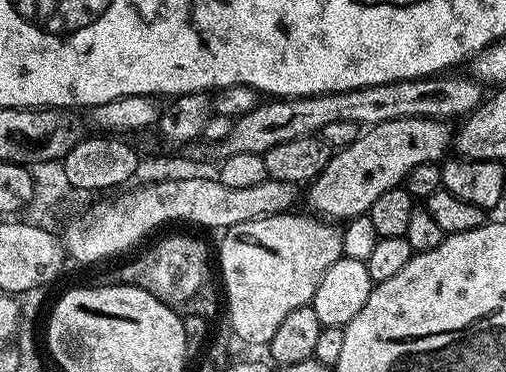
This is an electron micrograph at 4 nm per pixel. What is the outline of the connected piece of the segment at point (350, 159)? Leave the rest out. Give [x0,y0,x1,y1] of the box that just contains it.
[308,117,455,223]

